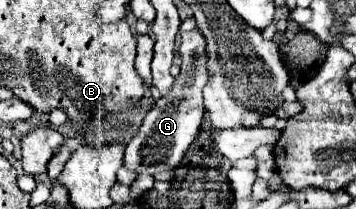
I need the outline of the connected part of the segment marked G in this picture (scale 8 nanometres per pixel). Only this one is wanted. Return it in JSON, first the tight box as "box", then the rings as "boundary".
{"box":[124,30,208,174],"boundary":[[[192,30],[188,34],[182,34],[182,44],[180,44],[180,56],[182,56],[182,66],[180,66],[180,76],[174,80],[172,92],[162,96],[154,108],[146,114],[142,126],[138,128],[136,136],[130,140],[124,152],[124,166],[136,174],[146,172],[146,174],[158,174],[164,170],[176,168],[194,138],[200,134],[200,124],[204,118],[204,102],[202,102],[202,88],[208,80],[208,70],[206,70],[206,54],[204,54],[204,38],[198,30]]]}

